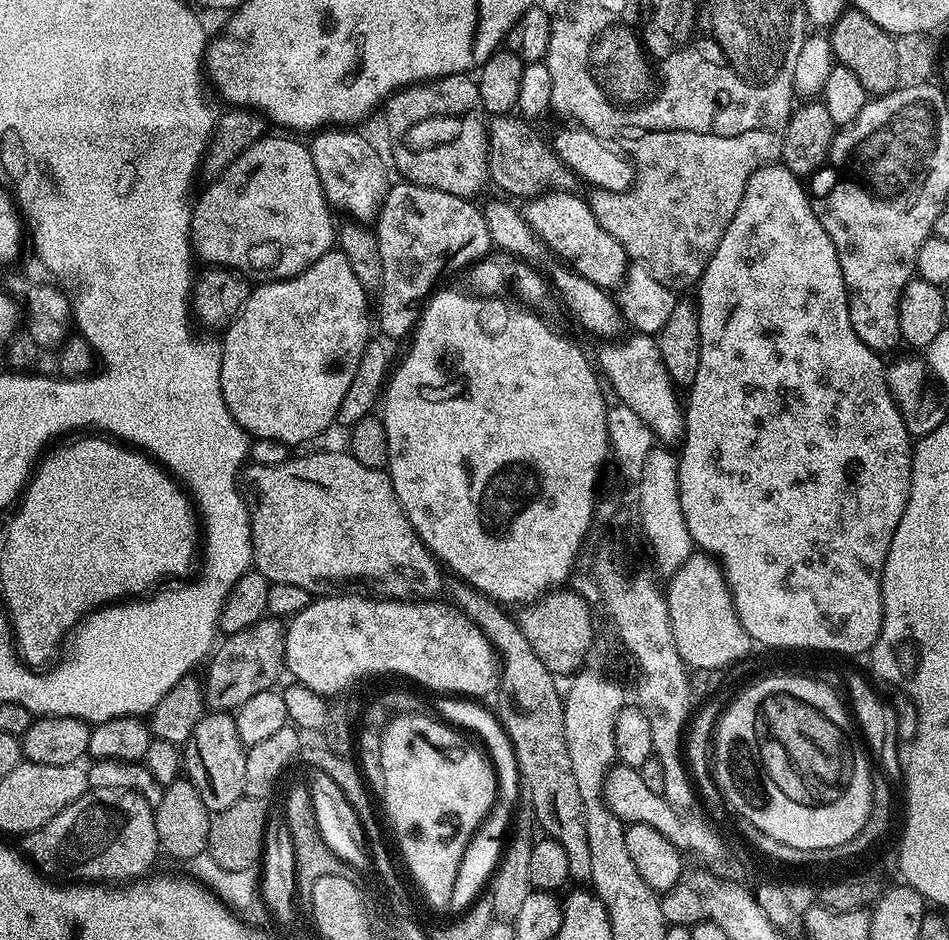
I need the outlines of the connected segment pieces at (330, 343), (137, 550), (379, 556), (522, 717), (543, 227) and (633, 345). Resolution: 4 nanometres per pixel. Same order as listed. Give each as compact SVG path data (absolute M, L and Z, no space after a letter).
M333 250L326 253L318 262L314 262L305 272L291 276L289 280L274 280L271 282L260 282L249 291L248 301L242 306L242 310L236 316L236 320L223 333L222 347L220 349L220 381L222 382L222 394L234 422L242 426L249 437L261 440L270 438L289 446L304 444L315 436L320 436L328 427L336 424L338 406L342 406L342 398L346 398L346 390L350 390L350 382L354 382L354 374L358 370L358 362L362 358L364 348L370 339L368 333L368 316L370 320L370 304L368 308L369 293L358 282L354 270L350 270L350 262L346 262L343 252Z
M76 444L76 448L64 448L64 452L56 452L48 464L44 464L44 472L40 472L40 480L32 484L32 492L28 492L28 504L24 504L24 516L12 524L12 536L8 536L8 552L4 552L4 592L8 592L8 604L12 604L12 616L16 616L16 632L20 632L20 648L24 648L24 656L28 660L44 660L52 648L56 648L56 640L60 640L60 632L84 612L84 608L92 608L92 604L100 604L100 600L108 600L108 596L120 596L120 592L136 592L136 588L144 588L148 580L156 580L156 576L164 576L164 572L184 572L184 564L188 564L188 556L192 556L192 516L188 516L188 504L184 504L184 496L148 464L148 460L140 460L140 456L132 456L132 452L120 452L120 448L108 448L108 444Z
M341 450L341 452L312 452L309 456L296 456L293 455L291 458L287 460L283 460L278 466L262 466L261 464L252 464L251 466L245 467L242 472L242 480L249 484L252 487L252 500L251 500L251 508L250 515L252 517L252 562L255 568L255 571L261 572L268 581L272 584L289 584L290 586L302 586L303 588L307 588L309 590L315 589L315 584L319 582L319 580L344 580L349 576L352 580L377 580L380 583L380 588L387 597L390 598L430 598L433 597L436 591L441 591L442 588L442 580L440 584L440 572L442 573L441 565L438 563L435 556L429 552L428 547L420 541L420 536L414 530L414 526L410 522L410 518L405 514L404 507L400 505L398 502L398 498L394 492L394 486L392 485L392 479L387 474L387 471L371 468L370 466L362 466L362 462L358 462L356 459L351 456L347 451Z
M452 578L452 581L447 581L446 592L450 597L451 603L455 607L459 608L461 612L464 612L469 616L476 625L484 631L489 641L491 641L493 647L498 653L499 663L502 665L502 671L500 673L500 679L498 681L498 697L500 696L500 708L498 707L498 719L501 726L504 727L504 732L508 736L508 740L512 743L512 751L516 754L516 767L518 769L519 777L522 781L522 788L525 793L532 795L532 812L536 815L536 820L545 828L547 835L551 839L556 840L564 850L566 850L566 858L570 858L570 877L573 881L582 880L582 882L590 881L590 841L586 838L586 818L584 817L584 807L582 806L582 794L578 794L578 782L574 782L574 770L572 769L572 763L570 762L570 750L566 750L566 738L564 737L564 702L562 699L561 689L556 689L557 677L549 670L542 662L542 658L538 658L538 654L534 654L534 646L530 646L530 642L526 642L526 634L522 634L519 623L515 619L512 620L503 612L501 605L495 600L491 600L484 593L473 588L471 584L459 578Z
M549 190L543 195L531 197L528 204L522 208L524 220L532 228L532 233L539 238L541 245L552 252L557 252L561 256L561 261L567 262L582 278L597 284L599 288L605 290L615 289L624 280L624 275L628 271L630 261L626 250L617 240L610 238L602 226L598 226L598 218L590 210L587 199L583 195L575 196L572 190Z
M632 334L629 340L621 342L612 342L600 352L600 364L598 360L598 368L601 373L612 383L616 390L615 399L619 403L630 406L630 410L634 410L634 414L638 414L638 418L642 418L642 422L646 422L646 426L650 426L653 437L661 445L676 446L684 439L684 408L682 400L676 397L678 392L677 385L672 383L670 374L666 370L666 366L660 357L660 346L655 335Z

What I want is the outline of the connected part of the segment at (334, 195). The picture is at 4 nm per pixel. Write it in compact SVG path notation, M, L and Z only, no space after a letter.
M320 130L311 137L308 152L314 158L314 170L318 170L318 182L322 182L322 190L329 205L337 213L345 212L348 215L346 217L353 221L375 221L380 214L380 208L384 204L384 199L390 187L390 179L388 180L389 165L386 160L386 165L384 165L379 150L366 137L359 136L356 130Z

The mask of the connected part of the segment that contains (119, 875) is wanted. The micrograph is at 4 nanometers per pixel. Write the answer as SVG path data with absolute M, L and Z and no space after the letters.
M118 786L89 788L39 832L27 833L23 840L23 851L41 873L69 872L76 882L130 882L143 877L161 851L150 802L142 794Z

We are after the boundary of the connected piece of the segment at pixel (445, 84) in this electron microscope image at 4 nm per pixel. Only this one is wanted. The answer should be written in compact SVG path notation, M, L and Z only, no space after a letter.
M465 74L465 75L462 75L462 76L443 76L443 77L442 77L442 78L441 78L441 79L440 79L440 80L429 80L429 81L427 81L427 82L425 82L425 83L423 83L423 84L413 84L413 85L412 85L412 87L410 87L410 88L401 88L401 89L399 89L399 90L398 90L398 91L396 91L396 92L395 92L395 93L394 93L394 95L392 95L392 96L389 96L389 97L388 97L388 99L387 99L387 101L386 101L386 109L387 109L387 108L388 108L388 140L389 140L389 142L390 142L390 143L392 143L392 160L393 160L393 161L392 161L392 160L391 160L391 163L392 163L392 164L393 164L393 165L394 165L394 168L395 168L395 164L394 164L394 163L396 163L396 168L397 168L397 170L398 170L398 171L400 171L400 172L401 172L401 174L402 174L402 175L404 175L404 176L401 176L401 177L403 177L403 179L404 179L404 180L405 180L405 181L407 181L407 183L409 183L409 184L417 184L417 185L418 185L418 186L426 186L426 187L427 187L427 188L433 188L433 189L434 189L434 190L446 190L446 194L454 194L454 195L455 195L455 196L462 196L462 197L465 197L465 198L476 198L476 195L478 195L478 194L479 194L479 192L480 192L480 191L482 191L482 190L483 190L483 188L484 188L484 183L485 183L485 184L486 184L486 185L487 185L487 184L488 184L488 183L489 183L489 180L490 180L490 173L489 173L489 171L488 171L488 120L487 120L487 119L486 119L486 113L485 113L485 110L484 110L484 107L483 107L483 106L482 106L482 94L481 94L481 93L480 93L480 86L479 86L479 83L477 83L477 81L476 81L476 80L475 80L475 79L473 79L473 77L472 77L472 76L471 76L471 75L468 75L468 74Z

